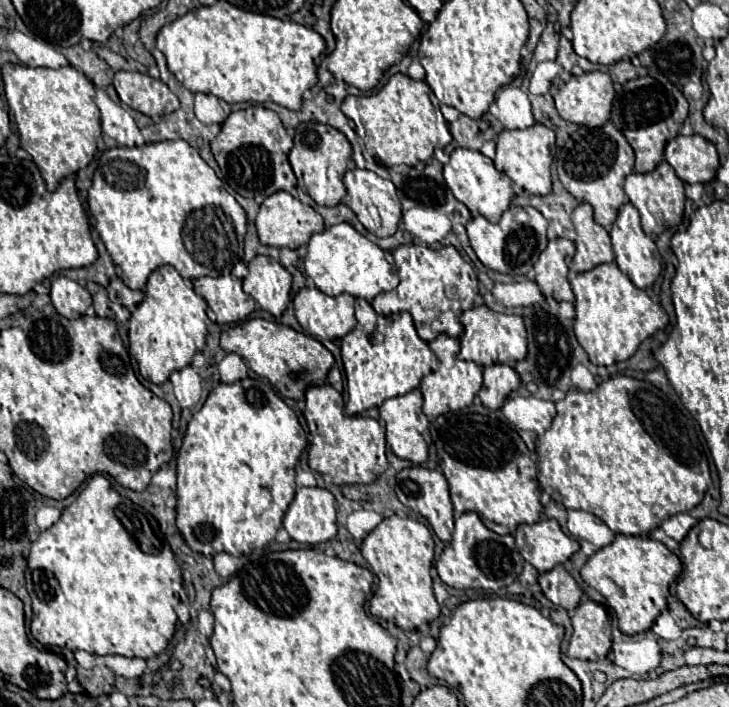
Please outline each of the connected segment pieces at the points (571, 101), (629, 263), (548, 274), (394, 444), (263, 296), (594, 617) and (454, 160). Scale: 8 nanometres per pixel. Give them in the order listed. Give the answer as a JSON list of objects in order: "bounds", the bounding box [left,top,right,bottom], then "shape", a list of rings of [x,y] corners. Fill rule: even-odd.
[{"bounds":[556,71,614,127],"shape":[[[590,71],[566,81],[556,95],[556,109],[564,121],[602,127],[612,109],[614,87],[610,75],[602,71]]]},{"bounds":[610,203,662,289],"shape":[[[624,203],[618,211],[618,219],[614,221],[612,229],[610,229],[610,237],[612,237],[612,249],[614,249],[614,257],[616,257],[616,265],[620,267],[620,271],[624,275],[630,277],[630,281],[640,287],[646,289],[650,287],[656,277],[662,271],[660,265],[660,253],[656,249],[656,243],[642,231],[640,227],[640,215],[636,211],[636,207],[632,207],[632,203]]]},{"bounds":[534,239,576,303],"shape":[[[552,239],[548,247],[540,253],[538,261],[534,263],[534,271],[536,271],[536,283],[546,297],[574,303],[574,293],[568,283],[568,265],[574,253],[576,249],[570,239]]]},{"bounds":[380,389,430,463],"shape":[[[414,389],[406,395],[386,399],[380,407],[380,419],[386,423],[386,443],[398,455],[400,459],[412,461],[412,463],[426,463],[428,459],[428,445],[430,445],[430,431],[428,431],[428,419],[422,413],[422,393],[420,389]]]},{"bounds":[242,255,292,319],"shape":[[[256,255],[248,263],[248,275],[242,283],[244,291],[254,297],[260,309],[280,319],[290,301],[292,275],[278,261],[266,255]]]},{"bounds":[566,599,612,659],"shape":[[[592,599],[582,601],[572,615],[572,639],[566,655],[576,659],[604,659],[612,647],[606,609]]]},{"bounds":[444,149,514,223],"shape":[[[454,149],[450,155],[450,161],[444,165],[444,179],[452,195],[462,201],[474,215],[486,217],[490,223],[498,223],[500,215],[510,207],[510,201],[514,197],[512,191],[512,181],[500,173],[492,159],[482,155],[480,151],[470,151],[470,149]]]}]

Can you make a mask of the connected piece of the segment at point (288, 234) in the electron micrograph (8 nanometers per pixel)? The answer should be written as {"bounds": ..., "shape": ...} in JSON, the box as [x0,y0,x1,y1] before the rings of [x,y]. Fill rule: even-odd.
{"bounds":[256,191,324,249],"shape":[[[278,191],[278,193],[266,197],[264,203],[260,205],[260,213],[256,217],[256,229],[258,229],[258,237],[260,237],[262,245],[296,249],[296,247],[308,245],[308,241],[314,233],[324,231],[324,221],[310,205],[300,203],[296,197],[292,197],[286,191]]]}

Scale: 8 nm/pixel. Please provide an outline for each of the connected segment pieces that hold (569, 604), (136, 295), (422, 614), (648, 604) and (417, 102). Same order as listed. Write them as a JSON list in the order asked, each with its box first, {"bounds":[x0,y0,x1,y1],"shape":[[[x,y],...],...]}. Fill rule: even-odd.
[{"bounds":[538,565,582,611],"shape":[[[556,565],[554,569],[550,569],[546,573],[540,573],[538,583],[540,583],[544,595],[554,605],[564,607],[566,611],[572,611],[580,603],[582,589],[562,565]]]},{"bounds":[120,287,144,307],"shape":[[[120,287],[120,303],[130,307],[130,305],[136,305],[144,299],[144,293],[142,291],[132,291],[128,287]]]},{"bounds":[360,517,440,629],"shape":[[[386,517],[360,547],[368,567],[380,581],[370,601],[370,613],[396,623],[400,629],[418,629],[440,615],[440,605],[432,593],[430,567],[434,559],[434,541],[424,523],[408,517]]]},{"bounds":[580,535,680,637],"shape":[[[616,535],[610,545],[602,547],[586,561],[580,575],[592,589],[606,597],[608,605],[618,617],[620,631],[632,637],[642,631],[648,631],[660,611],[666,609],[668,587],[680,571],[680,559],[672,551],[668,551],[664,543],[648,537]]]},{"bounds":[341,73,452,165],"shape":[[[396,73],[376,95],[345,98],[341,111],[355,124],[369,155],[380,165],[416,165],[434,157],[436,147],[446,147],[452,141],[447,122],[440,108],[432,103],[432,91],[424,81],[414,81],[408,75]]]}]

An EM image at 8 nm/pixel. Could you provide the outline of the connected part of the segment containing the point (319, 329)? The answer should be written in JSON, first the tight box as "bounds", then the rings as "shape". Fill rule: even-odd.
{"bounds":[294,287,354,339],"shape":[[[302,287],[294,297],[294,313],[300,327],[316,339],[340,339],[354,325],[354,297],[342,293],[330,297],[316,287]]]}

